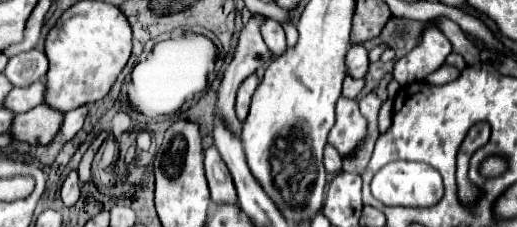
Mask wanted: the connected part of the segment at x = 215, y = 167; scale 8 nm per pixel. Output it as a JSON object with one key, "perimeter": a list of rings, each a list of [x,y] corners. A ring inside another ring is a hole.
{"perimeter":[[[214,144],[205,151],[205,173],[207,173],[213,203],[237,205],[239,199],[237,199],[235,183]]]}

